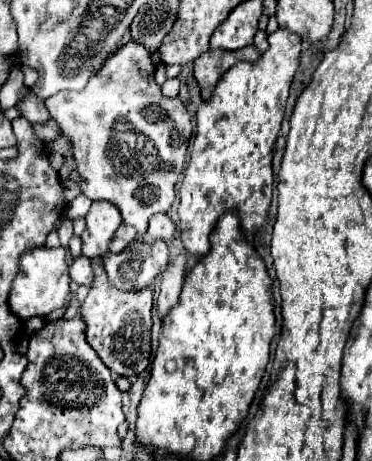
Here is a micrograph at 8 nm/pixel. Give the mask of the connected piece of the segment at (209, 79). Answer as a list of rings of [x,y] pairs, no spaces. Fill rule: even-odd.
[[[245,47],[239,51],[205,51],[193,63],[193,75],[201,87],[201,95],[205,101],[213,95],[219,79],[231,69],[237,61],[257,61],[261,53],[255,47]]]

